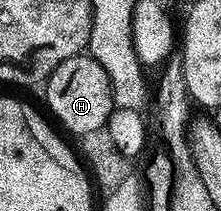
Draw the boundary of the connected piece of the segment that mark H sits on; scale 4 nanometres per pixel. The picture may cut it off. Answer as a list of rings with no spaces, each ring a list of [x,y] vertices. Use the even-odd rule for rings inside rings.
[[[78,55],[71,59],[63,59],[63,63],[59,63],[55,71],[51,71],[43,88],[45,88],[45,101],[53,112],[52,120],[66,134],[75,133],[78,138],[81,138],[89,131],[108,126],[109,117],[115,108],[113,92],[107,71],[103,71],[103,67],[94,57]]]

